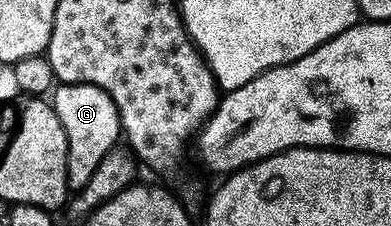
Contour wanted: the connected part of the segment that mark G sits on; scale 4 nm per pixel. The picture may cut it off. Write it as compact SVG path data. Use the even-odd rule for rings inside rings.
M83 82L58 84L52 90L52 105L68 140L66 157L66 185L77 192L92 180L92 172L120 142L120 123L118 109L111 98L100 88Z

